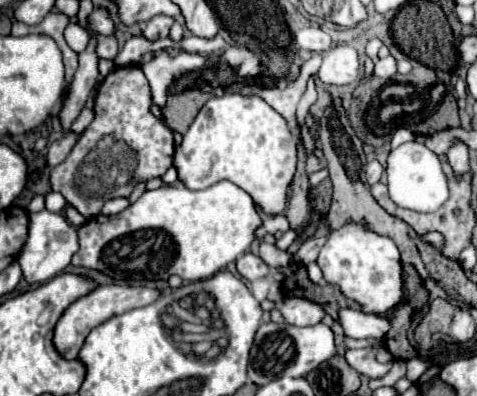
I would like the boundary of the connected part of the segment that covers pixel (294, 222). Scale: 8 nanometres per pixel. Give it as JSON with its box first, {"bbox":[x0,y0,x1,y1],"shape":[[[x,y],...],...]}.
{"bbox":[287,143,309,231],"shape":[[[299,143],[299,163],[297,173],[291,185],[291,197],[287,203],[287,221],[289,227],[299,231],[309,215],[309,181],[305,175],[305,147]]]}

